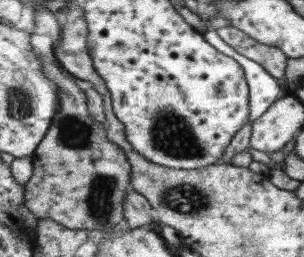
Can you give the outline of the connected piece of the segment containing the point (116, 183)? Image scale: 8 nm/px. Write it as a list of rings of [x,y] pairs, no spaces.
[[[38,53],[48,79],[53,79],[59,86],[62,107],[54,116],[47,136],[34,152],[33,176],[26,184],[26,204],[37,219],[53,219],[74,230],[113,231],[126,225],[126,196],[133,191],[132,164],[115,141],[108,137],[107,126],[97,122],[88,109],[88,94],[79,88],[79,84],[61,74],[61,70],[47,58]]]

